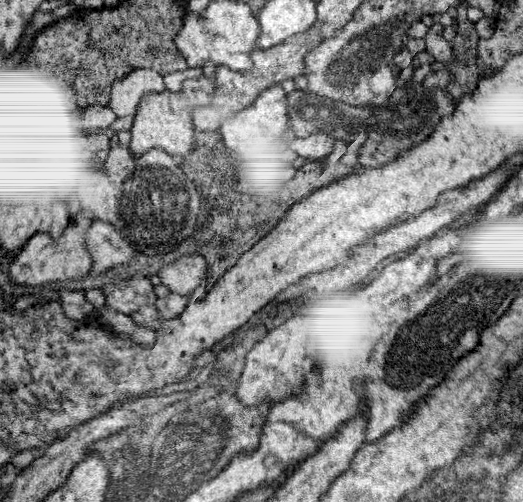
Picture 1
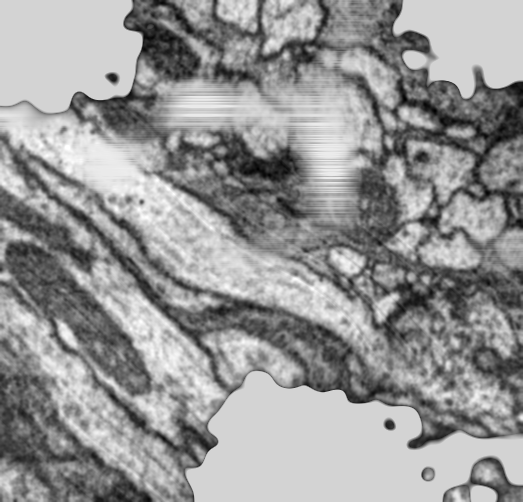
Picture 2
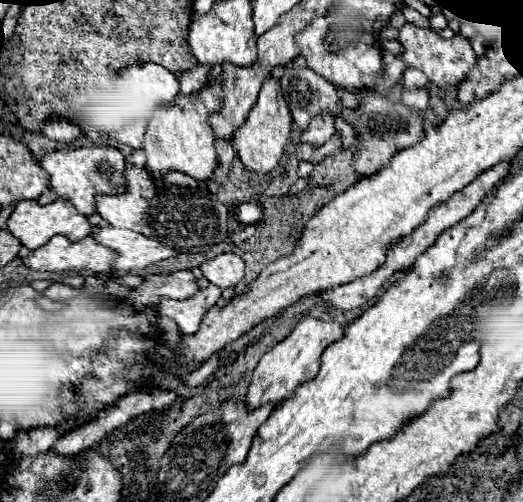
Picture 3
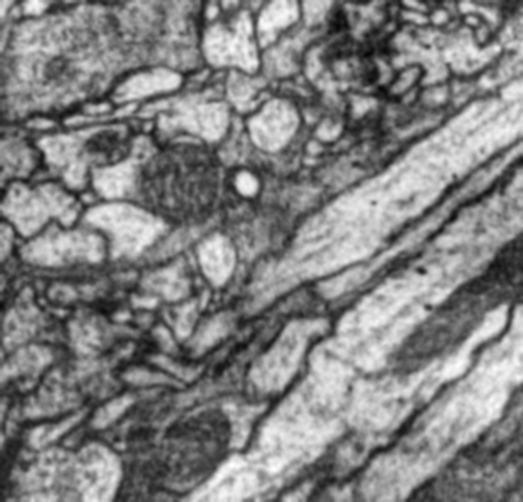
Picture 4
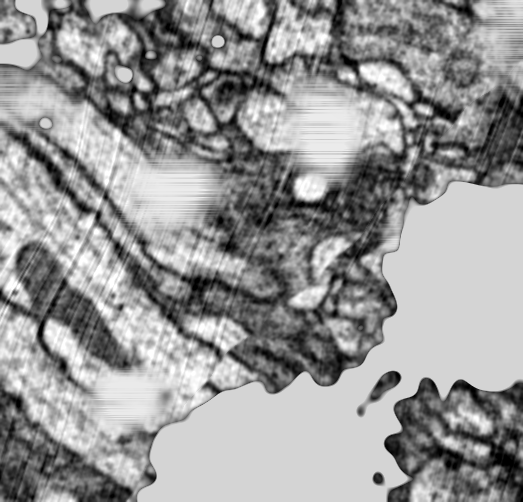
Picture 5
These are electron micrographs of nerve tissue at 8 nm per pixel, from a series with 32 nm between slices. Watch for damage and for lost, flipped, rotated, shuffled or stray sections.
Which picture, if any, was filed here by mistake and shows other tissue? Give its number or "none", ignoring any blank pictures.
none

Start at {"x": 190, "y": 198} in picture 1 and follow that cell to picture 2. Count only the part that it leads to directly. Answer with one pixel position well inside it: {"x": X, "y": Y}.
{"x": 366, "y": 207}

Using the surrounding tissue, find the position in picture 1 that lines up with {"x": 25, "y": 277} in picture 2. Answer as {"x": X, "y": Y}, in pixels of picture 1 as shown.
{"x": 503, "y": 289}

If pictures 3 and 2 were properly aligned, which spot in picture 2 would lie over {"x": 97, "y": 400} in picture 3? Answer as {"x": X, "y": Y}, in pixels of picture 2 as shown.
{"x": 436, "y": 393}

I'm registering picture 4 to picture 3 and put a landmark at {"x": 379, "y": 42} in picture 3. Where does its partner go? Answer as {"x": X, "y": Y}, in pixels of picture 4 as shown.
{"x": 375, "y": 52}

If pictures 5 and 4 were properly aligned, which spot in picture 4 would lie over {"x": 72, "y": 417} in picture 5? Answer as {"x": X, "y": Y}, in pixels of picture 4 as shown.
{"x": 461, "y": 417}

